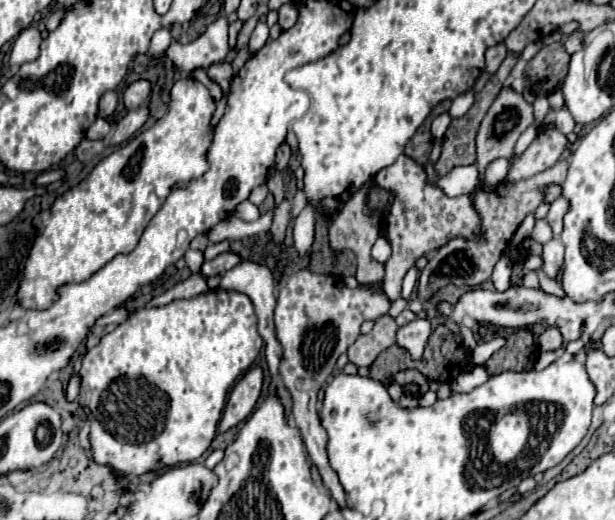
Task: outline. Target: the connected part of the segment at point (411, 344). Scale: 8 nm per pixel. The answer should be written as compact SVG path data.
M418 318L398 330L396 344L406 348L414 360L422 360L422 350L428 342L428 336L430 336L430 322L424 318Z

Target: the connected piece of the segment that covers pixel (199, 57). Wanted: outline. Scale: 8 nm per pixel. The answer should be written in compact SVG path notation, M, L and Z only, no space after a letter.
M220 16L194 42L172 42L166 50L166 58L176 72L187 75L195 69L208 70L212 64L222 62L228 50L228 20L226 16Z

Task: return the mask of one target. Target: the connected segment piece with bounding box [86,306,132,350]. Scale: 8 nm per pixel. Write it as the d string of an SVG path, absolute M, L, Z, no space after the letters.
M122 306L122 308L116 308L114 312L98 318L96 324L90 328L90 334L88 334L88 338L86 338L86 350L90 350L92 346L96 346L96 344L102 340L102 336L106 336L108 332L112 332L112 330L114 330L118 324L122 324L130 314L132 314L132 310L128 310L128 308Z

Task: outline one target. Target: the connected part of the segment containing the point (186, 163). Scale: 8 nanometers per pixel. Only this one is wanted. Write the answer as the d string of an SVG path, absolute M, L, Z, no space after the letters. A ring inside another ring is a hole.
M180 78L174 82L170 90L170 102L164 118L156 120L154 126L140 132L134 142L122 146L120 150L112 152L70 192L56 198L54 206L46 212L36 216L36 240L30 250L26 268L24 268L24 282L20 284L20 304L24 308L48 308L58 296L56 288L64 284L84 282L96 270L100 270L106 262L110 262L118 254L128 254L136 248L144 228L162 208L164 200L168 198L174 186L188 186L192 180L200 178L208 170L208 162L204 158L210 142L210 118L214 114L214 100L204 84L194 78Z

